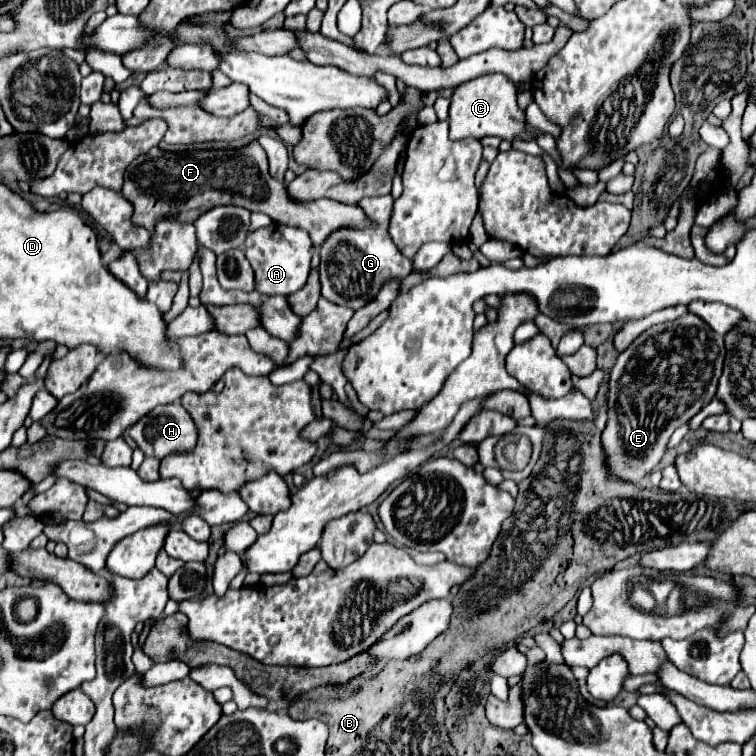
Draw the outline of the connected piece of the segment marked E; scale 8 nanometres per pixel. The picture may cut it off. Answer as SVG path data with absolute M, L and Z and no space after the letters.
M691 313L649 327L617 357L607 391L609 421L601 437L611 475L641 481L651 473L671 433L715 397L723 357L723 337Z

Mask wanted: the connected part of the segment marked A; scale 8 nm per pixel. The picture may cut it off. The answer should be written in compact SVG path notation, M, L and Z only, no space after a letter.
M273 223L257 229L245 239L245 257L255 271L255 289L265 295L291 295L299 291L309 275L309 263L313 255L313 243L303 229Z

